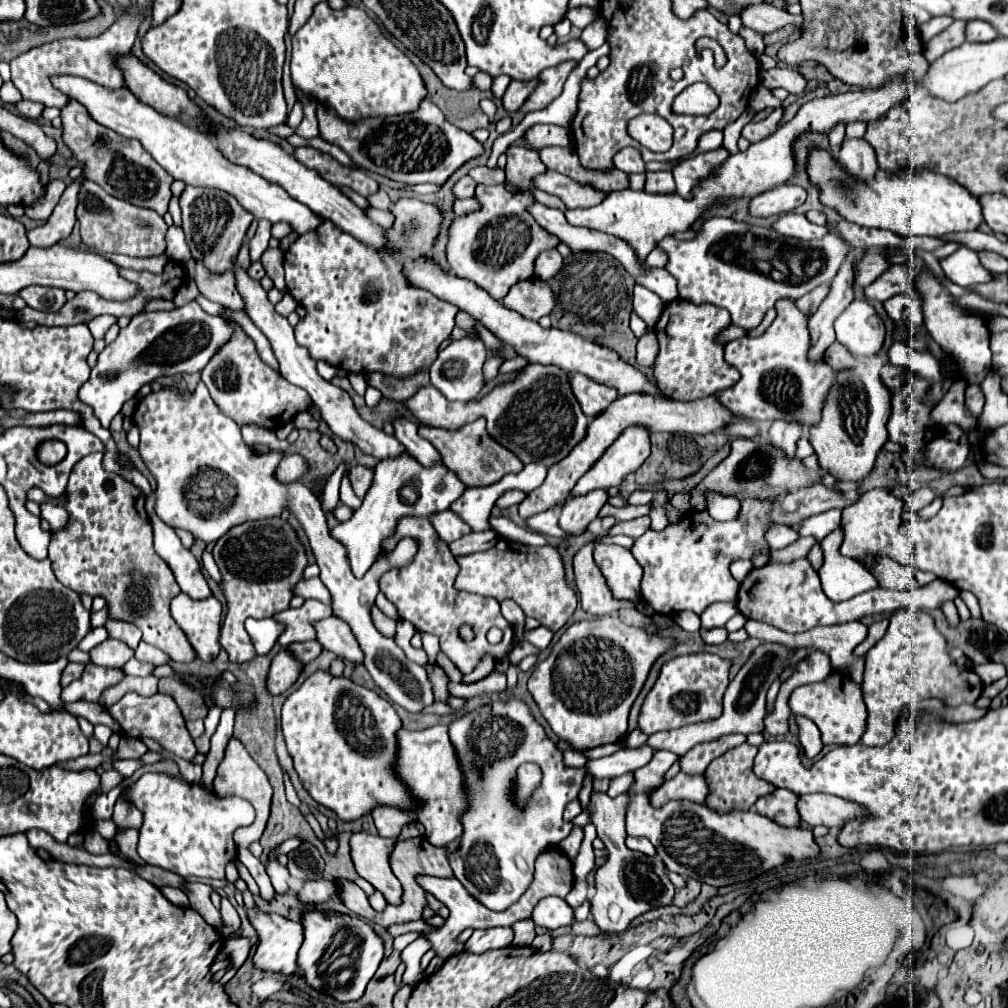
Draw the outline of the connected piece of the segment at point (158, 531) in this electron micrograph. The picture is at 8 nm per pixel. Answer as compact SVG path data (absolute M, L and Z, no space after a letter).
M153 492L147 496L145 509L152 524L154 548L172 568L182 592L192 598L212 596L212 590L202 574L200 562L192 556L192 552L188 548L182 546L174 528L162 522L160 518L156 518Z

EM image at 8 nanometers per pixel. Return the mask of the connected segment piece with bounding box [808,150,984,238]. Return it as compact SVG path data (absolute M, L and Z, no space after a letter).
M822 150L810 152L808 160L810 180L820 188L822 204L838 210L848 222L868 228L890 230L900 236L946 236L952 232L978 230L982 220L982 204L956 180L934 174L930 170L908 170L886 174L876 172L872 184L860 184L850 178L840 164Z

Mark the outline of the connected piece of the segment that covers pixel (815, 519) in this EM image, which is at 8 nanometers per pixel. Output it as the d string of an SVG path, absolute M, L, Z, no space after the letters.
M826 510L822 514L814 514L810 520L802 520L796 530L800 536L814 536L818 542L822 542L822 538L840 524L840 514L842 510Z

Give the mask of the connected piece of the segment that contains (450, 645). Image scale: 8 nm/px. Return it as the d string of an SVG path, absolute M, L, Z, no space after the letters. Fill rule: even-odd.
M406 516L398 522L396 534L388 540L384 540L382 550L390 552L396 542L404 536L414 536L420 542L418 554L414 556L414 560L404 566L404 568L392 568L388 570L382 578L380 578L380 592L398 608L398 614L402 620L412 622L418 630L428 632L438 636L440 640L440 648L442 652L464 672L470 674L484 656L494 658L496 662L502 660L510 650L512 650L512 642L514 642L514 628L504 620L504 616L500 614L500 604L494 598L488 596L478 596L478 594L470 594L470 592L460 592L454 588L454 580L458 574L458 564L456 558L450 554L450 550L446 548L444 542L436 540L436 532L434 526L430 524L428 518L412 518ZM460 624L472 624L474 628L474 640L472 642L464 642L458 636L458 626ZM496 626L504 632L504 638L500 644L492 646L486 640L486 632Z

